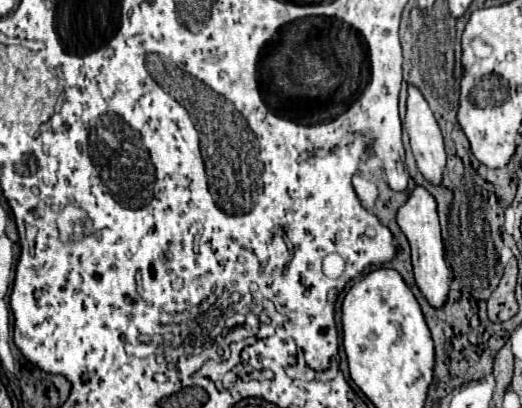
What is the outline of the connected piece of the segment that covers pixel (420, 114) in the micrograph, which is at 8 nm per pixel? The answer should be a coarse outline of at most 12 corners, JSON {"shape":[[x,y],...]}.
{"shape":[[409,87],[405,127],[419,171],[441,185],[445,149],[417,87]]}

